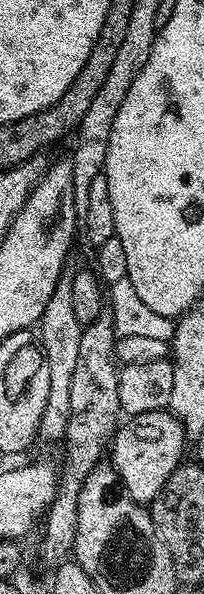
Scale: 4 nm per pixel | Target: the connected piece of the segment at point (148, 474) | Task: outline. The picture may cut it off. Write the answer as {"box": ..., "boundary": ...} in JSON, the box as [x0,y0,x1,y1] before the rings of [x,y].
{"box":[111,411,187,504],"boundary":[[[152,411],[139,413],[128,420],[129,424],[118,426],[117,434],[111,440],[112,466],[125,492],[136,503],[152,504],[153,498],[167,485],[167,477],[180,467],[185,455],[187,436],[183,425],[173,416],[172,411]]]}

